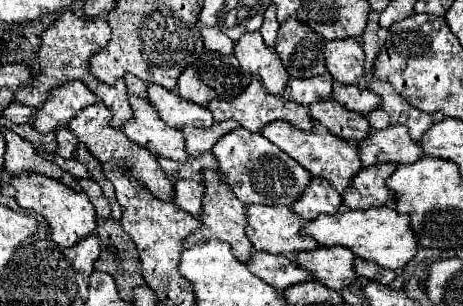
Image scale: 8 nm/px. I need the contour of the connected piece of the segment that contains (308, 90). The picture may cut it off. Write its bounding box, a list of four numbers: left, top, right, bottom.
[281,74,333,106]

